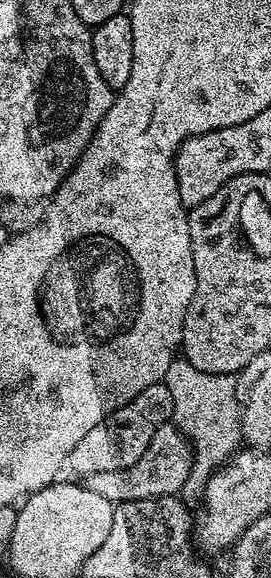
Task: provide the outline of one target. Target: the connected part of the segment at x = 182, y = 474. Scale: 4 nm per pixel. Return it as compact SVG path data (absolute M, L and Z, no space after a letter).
M174 422L162 423L153 433L153 441L149 441L149 449L141 457L141 461L133 461L125 469L113 469L113 473L93 473L86 476L85 485L105 497L105 501L114 503L128 503L142 499L156 499L166 495L178 496L182 492L185 481L191 476L193 462L193 448L187 438L182 435Z

